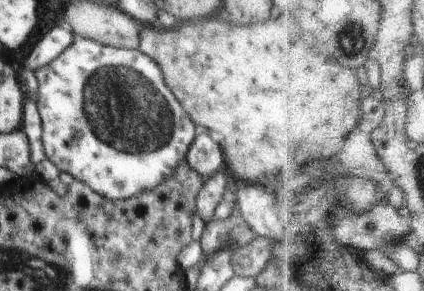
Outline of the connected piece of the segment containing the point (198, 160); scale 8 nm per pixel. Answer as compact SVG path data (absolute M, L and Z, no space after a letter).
M198 133L186 154L189 166L203 178L225 170L225 157L221 142L214 136Z

